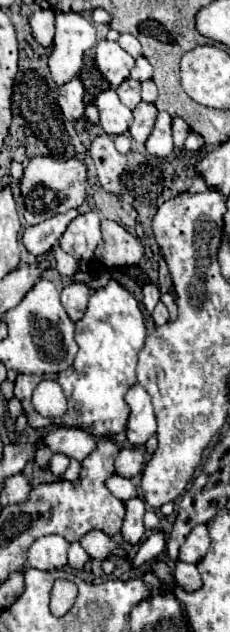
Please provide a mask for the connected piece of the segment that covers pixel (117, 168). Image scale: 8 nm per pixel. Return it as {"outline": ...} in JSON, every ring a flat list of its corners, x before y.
{"outline":[[108,134,94,138,90,154,96,164,96,172,98,172,98,180,100,180,102,188,106,192,114,194,116,198,122,198,120,180,122,180,122,174,126,172,128,158,114,148,114,142]]}

